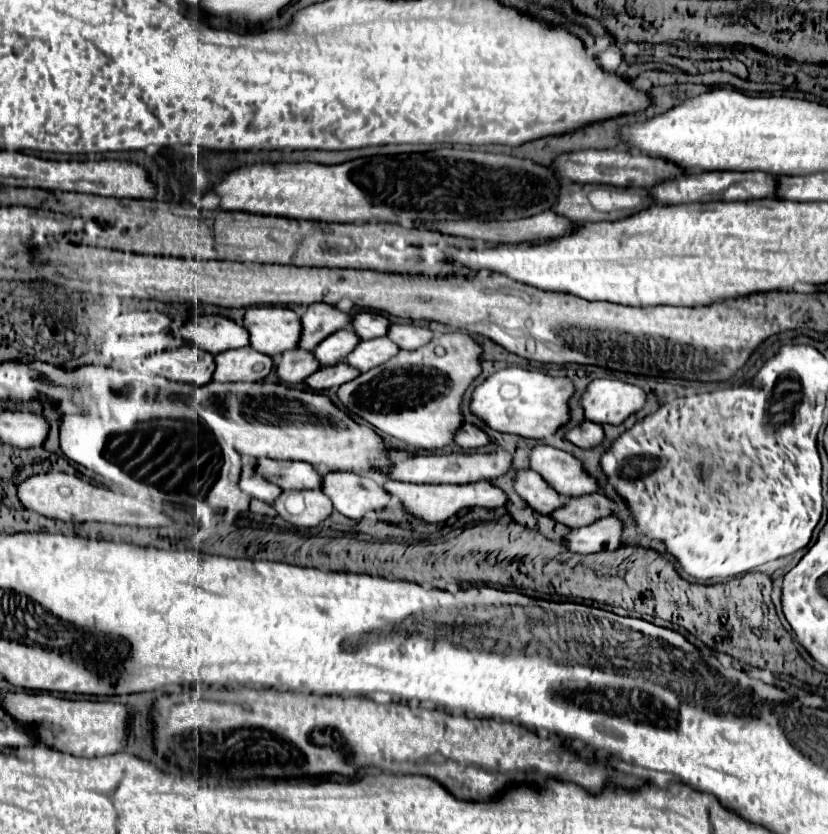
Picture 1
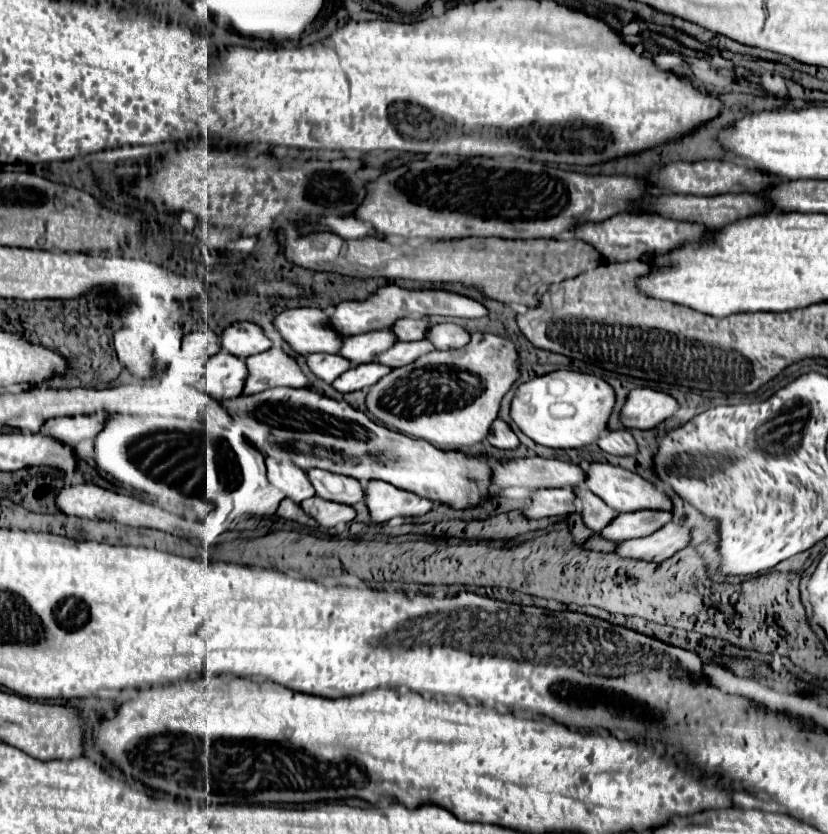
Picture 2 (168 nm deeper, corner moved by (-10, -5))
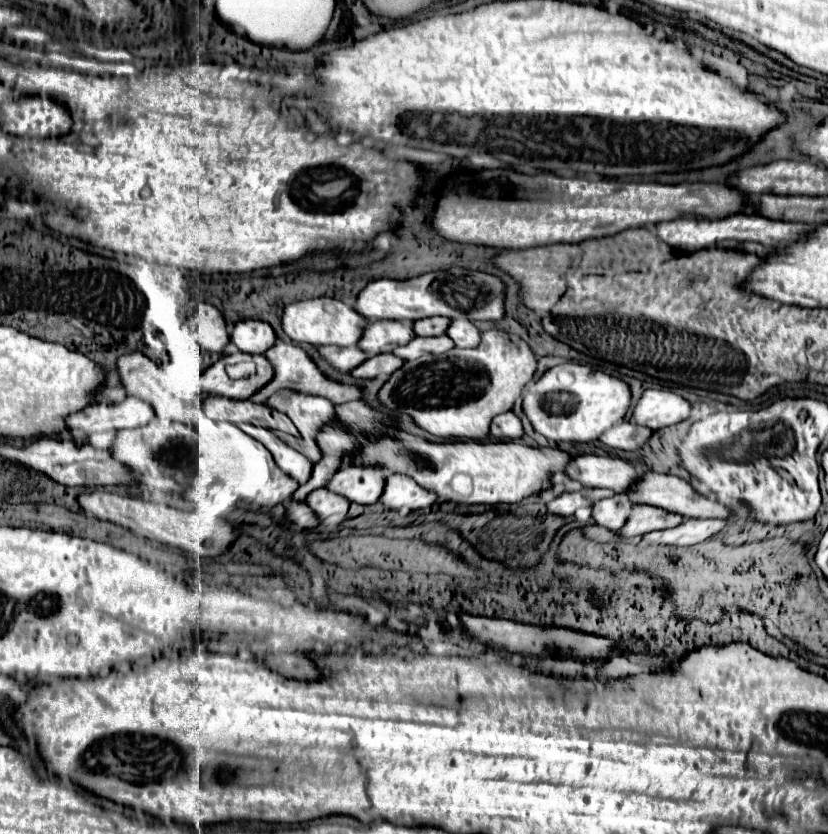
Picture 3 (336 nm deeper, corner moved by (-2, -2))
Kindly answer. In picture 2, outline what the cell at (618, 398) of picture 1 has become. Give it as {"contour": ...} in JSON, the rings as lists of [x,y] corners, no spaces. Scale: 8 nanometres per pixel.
{"contour":[[[634,388],[626,394],[620,422],[624,428],[648,430],[670,418],[678,410],[678,402],[664,392],[652,388]]]}

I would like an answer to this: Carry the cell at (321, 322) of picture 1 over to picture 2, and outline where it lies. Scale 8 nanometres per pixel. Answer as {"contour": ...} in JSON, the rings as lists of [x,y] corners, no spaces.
{"contour":[[[384,286],[376,294],[372,294],[364,302],[340,302],[334,306],[330,314],[330,328],[338,332],[340,336],[354,336],[354,334],[364,334],[372,330],[386,330],[390,328],[390,322],[396,322],[398,318],[412,316],[412,318],[422,318],[422,316],[456,316],[456,318],[480,318],[486,316],[486,308],[470,298],[444,292],[444,290],[404,290],[398,286]]]}

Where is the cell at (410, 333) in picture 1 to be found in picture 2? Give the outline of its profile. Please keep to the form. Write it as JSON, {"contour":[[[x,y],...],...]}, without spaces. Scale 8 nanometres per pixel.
{"contour":[[[436,324],[426,330],[426,340],[432,342],[436,350],[452,350],[462,348],[470,340],[470,334],[456,324]]]}

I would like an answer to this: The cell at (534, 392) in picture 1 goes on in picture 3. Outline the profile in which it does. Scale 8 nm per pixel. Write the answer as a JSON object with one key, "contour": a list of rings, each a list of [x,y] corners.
{"contour":[[[564,363],[564,365],[556,365],[552,369],[548,369],[540,381],[536,381],[536,385],[532,387],[532,391],[526,393],[524,397],[524,413],[528,415],[530,423],[534,425],[534,429],[538,433],[542,433],[548,439],[554,441],[596,441],[606,429],[610,429],[612,425],[616,425],[618,421],[624,419],[624,415],[630,409],[630,401],[632,401],[632,393],[630,387],[622,381],[602,370],[592,370],[586,365],[578,365],[578,363]]]}

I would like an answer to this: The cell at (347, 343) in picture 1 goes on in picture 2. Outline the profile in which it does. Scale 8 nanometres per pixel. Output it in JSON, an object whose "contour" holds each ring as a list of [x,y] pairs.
{"contour":[[[378,330],[378,332],[366,332],[366,334],[356,334],[350,338],[344,338],[340,356],[348,358],[352,366],[364,364],[364,362],[374,362],[376,354],[382,350],[388,350],[396,342],[394,334],[390,330]]]}

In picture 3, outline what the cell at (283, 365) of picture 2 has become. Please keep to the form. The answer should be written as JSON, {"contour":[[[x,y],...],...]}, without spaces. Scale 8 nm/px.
{"contour":[[[276,341],[276,345],[270,347],[264,355],[266,355],[266,359],[274,365],[276,373],[274,373],[274,379],[250,399],[250,401],[254,401],[254,403],[262,403],[262,405],[264,405],[274,393],[278,393],[278,391],[282,391],[282,389],[290,389],[290,391],[298,391],[298,393],[306,393],[306,395],[318,395],[318,397],[324,397],[324,399],[332,401],[334,405],[362,399],[362,387],[360,387],[360,385],[338,383],[338,381],[322,375],[320,369],[316,367],[316,363],[310,359],[310,355],[308,355],[302,347],[298,347],[298,345]]]}

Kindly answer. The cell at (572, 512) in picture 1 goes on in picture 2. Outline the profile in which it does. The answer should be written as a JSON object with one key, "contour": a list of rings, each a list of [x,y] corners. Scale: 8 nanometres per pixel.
{"contour":[[[636,510],[636,512],[626,512],[618,514],[612,518],[598,534],[610,542],[622,542],[626,538],[638,538],[646,536],[658,526],[664,526],[670,522],[672,514],[666,510]]]}

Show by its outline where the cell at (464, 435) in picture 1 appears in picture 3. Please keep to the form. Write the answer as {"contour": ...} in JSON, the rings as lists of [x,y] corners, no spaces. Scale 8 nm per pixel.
{"contour":[[[512,411],[498,415],[492,421],[490,435],[496,437],[496,439],[502,439],[502,441],[506,441],[506,439],[520,439],[524,435],[524,427],[522,427],[520,417],[514,415]]]}

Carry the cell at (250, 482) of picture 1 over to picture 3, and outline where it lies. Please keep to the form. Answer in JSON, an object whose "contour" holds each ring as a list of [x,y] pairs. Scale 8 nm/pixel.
{"contour":[[[240,423],[238,425],[244,433],[248,433],[250,437],[258,439],[272,455],[274,455],[274,461],[278,463],[278,467],[282,471],[286,471],[290,477],[294,477],[298,483],[304,483],[308,477],[310,477],[310,467],[312,467],[312,461],[308,457],[304,457],[302,453],[294,451],[292,447],[288,447],[282,439],[278,439],[272,431],[268,429],[262,429],[262,427],[254,427],[254,425],[246,425],[246,423]]]}

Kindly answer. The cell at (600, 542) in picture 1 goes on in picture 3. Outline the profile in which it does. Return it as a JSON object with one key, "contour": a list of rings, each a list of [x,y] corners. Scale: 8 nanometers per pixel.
{"contour":[[[686,519],[682,527],[652,531],[646,535],[646,543],[662,543],[662,545],[696,545],[706,539],[712,539],[726,527],[724,519]]]}

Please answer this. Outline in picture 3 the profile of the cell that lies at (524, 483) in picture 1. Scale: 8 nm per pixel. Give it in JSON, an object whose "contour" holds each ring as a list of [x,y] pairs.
{"contour":[[[614,495],[612,499],[604,499],[596,507],[592,507],[592,517],[598,525],[618,531],[626,523],[630,509],[632,501],[626,495]]]}

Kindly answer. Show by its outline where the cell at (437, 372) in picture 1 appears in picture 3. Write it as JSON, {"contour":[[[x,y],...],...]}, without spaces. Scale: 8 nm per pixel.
{"contour":[[[490,329],[482,333],[480,347],[474,347],[474,349],[454,347],[442,355],[426,353],[416,361],[406,361],[404,367],[394,371],[390,379],[384,383],[378,399],[388,411],[410,415],[422,429],[426,429],[428,433],[436,437],[442,437],[442,439],[460,437],[460,439],[482,441],[490,433],[490,421],[496,415],[506,413],[514,407],[526,383],[532,381],[534,371],[536,371],[536,355],[526,341],[522,341],[518,335],[512,335],[500,329]]]}

